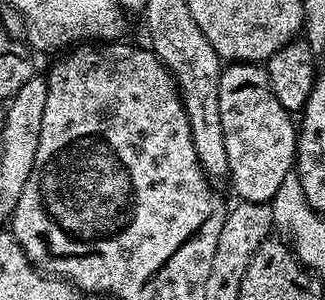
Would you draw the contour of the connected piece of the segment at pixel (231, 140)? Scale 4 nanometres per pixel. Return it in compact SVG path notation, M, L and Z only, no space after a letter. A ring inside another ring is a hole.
M230 62L223 67L218 83L218 101L220 102L220 126L224 130L224 150L228 150L230 175L228 183L234 187L239 201L248 204L269 204L274 199L280 182L291 175L296 164L298 134L291 113L272 94L270 79L265 67L258 62Z

